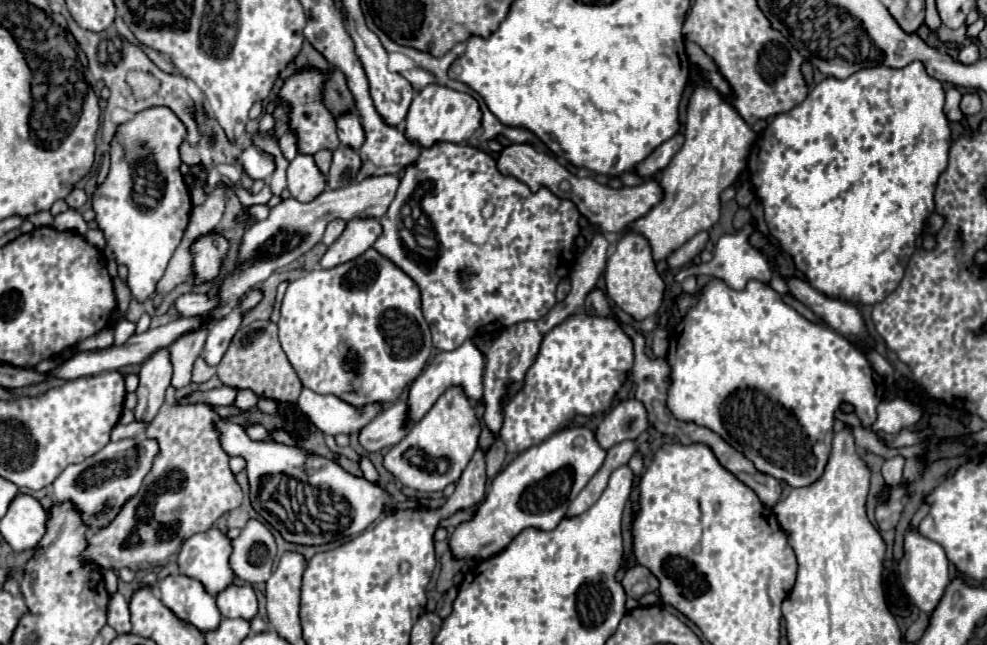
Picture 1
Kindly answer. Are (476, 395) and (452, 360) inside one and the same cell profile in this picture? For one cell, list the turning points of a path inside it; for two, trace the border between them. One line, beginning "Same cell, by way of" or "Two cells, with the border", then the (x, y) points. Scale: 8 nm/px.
Same cell, by way of (470, 369), (469, 357)

